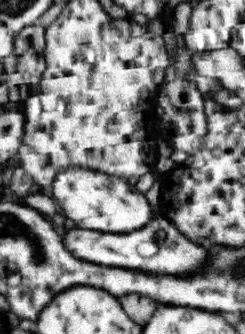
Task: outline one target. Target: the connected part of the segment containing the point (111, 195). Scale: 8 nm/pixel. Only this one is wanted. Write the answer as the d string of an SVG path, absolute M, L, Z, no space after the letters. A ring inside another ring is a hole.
M72 168L60 173L54 183L52 195L62 208L62 213L64 213L68 224L75 228L127 235L147 228L162 215L162 213L154 214L146 195L136 190L135 186L104 172Z

